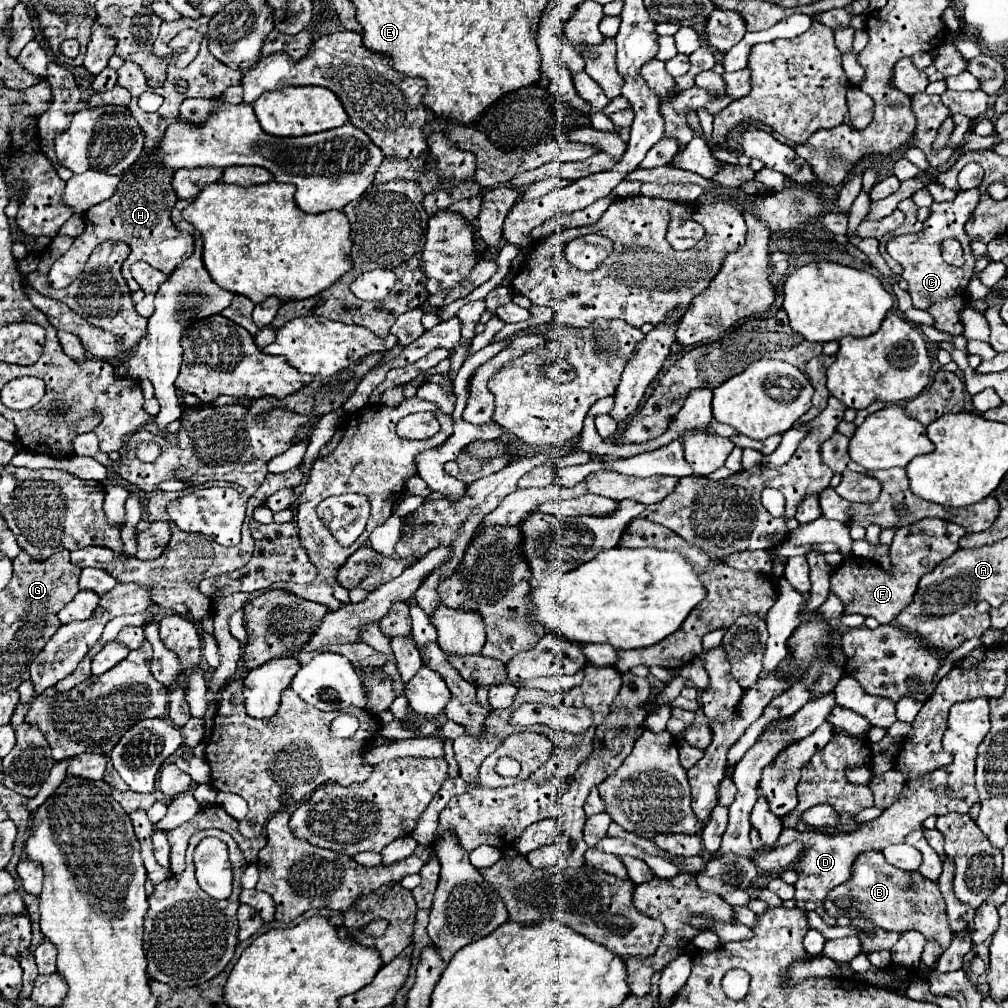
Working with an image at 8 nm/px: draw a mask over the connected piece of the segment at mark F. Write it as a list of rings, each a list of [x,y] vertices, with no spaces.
[[[924,518],[924,522],[918,522],[916,526],[904,526],[896,530],[891,544],[889,556],[894,564],[892,574],[884,574],[880,566],[868,558],[850,556],[832,574],[830,590],[842,600],[846,614],[874,616],[880,624],[890,624],[900,610],[912,602],[920,578],[926,572],[932,572],[936,564],[950,558],[958,550],[958,540],[964,534],[966,530],[962,526],[936,518]]]

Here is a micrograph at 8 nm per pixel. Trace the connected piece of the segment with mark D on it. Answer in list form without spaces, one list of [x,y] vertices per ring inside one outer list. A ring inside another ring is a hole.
[[[978,698],[978,700],[968,700],[968,702],[958,702],[952,706],[950,716],[948,716],[948,730],[944,734],[944,748],[954,754],[954,762],[946,766],[944,770],[936,770],[932,774],[924,774],[918,782],[904,784],[900,798],[882,812],[880,818],[862,824],[854,832],[834,832],[826,834],[820,830],[794,830],[794,828],[782,828],[780,838],[777,840],[778,846],[786,846],[794,840],[804,842],[804,854],[800,860],[796,860],[794,870],[798,874],[796,886],[796,906],[804,910],[814,910],[828,926],[836,926],[836,918],[828,916],[824,910],[824,900],[828,898],[828,890],[836,888],[838,884],[848,880],[852,862],[856,856],[864,850],[882,850],[884,846],[890,844],[910,844],[918,848],[924,858],[922,866],[918,872],[932,880],[938,882],[940,872],[942,872],[942,862],[938,860],[938,854],[926,842],[924,837],[924,820],[928,816],[940,816],[948,812],[960,812],[968,814],[968,810],[978,802],[978,792],[974,786],[974,764],[976,764],[976,754],[978,746],[984,740],[984,736],[990,732],[990,706],[988,700]]]

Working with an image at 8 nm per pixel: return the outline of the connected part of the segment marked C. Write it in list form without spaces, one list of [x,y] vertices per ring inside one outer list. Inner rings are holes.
[[[976,188],[968,192],[958,192],[954,200],[950,202],[934,202],[930,206],[930,216],[924,220],[924,230],[916,234],[904,234],[904,236],[894,236],[886,244],[886,252],[898,260],[904,266],[902,278],[908,282],[908,292],[914,300],[914,306],[920,310],[930,312],[934,318],[934,328],[946,334],[962,334],[962,322],[960,322],[960,310],[964,308],[964,292],[966,286],[974,274],[976,258],[970,250],[968,236],[964,234],[964,222],[968,222],[972,210],[976,208],[980,194]],[[946,238],[956,238],[958,242],[966,242],[966,262],[964,266],[956,268],[950,266],[942,260],[940,256],[940,242]]]

